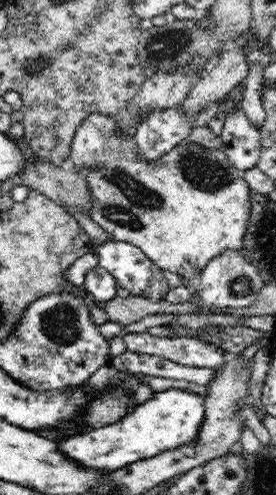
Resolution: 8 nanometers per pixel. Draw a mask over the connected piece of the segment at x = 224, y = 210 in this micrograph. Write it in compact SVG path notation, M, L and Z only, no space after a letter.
M93 113L89 114L88 118L84 119L84 122L76 129L76 135L71 143L71 155L69 155L69 161L73 162L77 172L84 175L89 184L91 200L91 211L89 211L88 217L99 227L102 227L107 235L110 235L111 242L125 242L131 243L135 247L141 248L144 254L157 264L161 270L170 273L171 276L189 281L197 281L201 271L205 266L220 253L225 250L233 250L240 252L243 247L243 238L249 222L249 215L251 215L251 187L245 182L243 173L233 168L233 165L229 163L229 159L226 158L225 153L220 150L208 149L202 147L197 143L185 143L180 142L177 147L173 147L171 151L163 159L157 159L157 163L145 163L142 159L138 158L138 147L135 145L134 137L132 135L119 135L117 133L117 120L113 116L107 116L105 114Z

